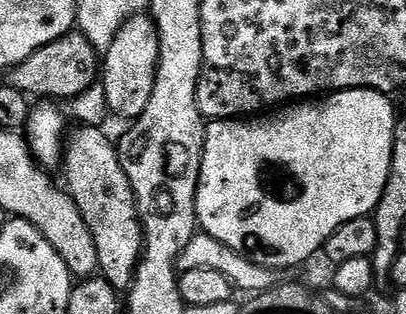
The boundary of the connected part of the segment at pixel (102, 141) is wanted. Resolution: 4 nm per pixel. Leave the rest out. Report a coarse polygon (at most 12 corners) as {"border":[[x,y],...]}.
{"border":[[75,128],[66,190],[98,249],[98,271],[127,292],[144,251],[136,194],[117,144]]}

